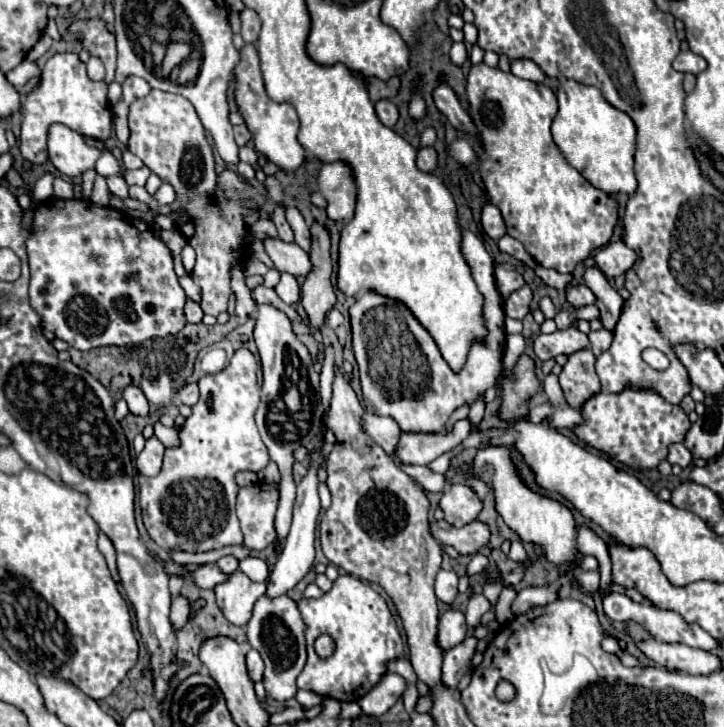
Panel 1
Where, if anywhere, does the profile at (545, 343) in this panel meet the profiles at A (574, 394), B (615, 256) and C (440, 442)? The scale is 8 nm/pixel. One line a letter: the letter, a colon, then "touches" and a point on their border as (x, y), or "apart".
A: touches (579, 350)
B: apart
C: apart

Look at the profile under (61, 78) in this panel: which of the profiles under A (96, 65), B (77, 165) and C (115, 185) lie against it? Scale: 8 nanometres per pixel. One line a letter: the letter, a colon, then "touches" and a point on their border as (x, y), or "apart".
A: touches (90, 77)
B: touches (63, 125)
C: apart

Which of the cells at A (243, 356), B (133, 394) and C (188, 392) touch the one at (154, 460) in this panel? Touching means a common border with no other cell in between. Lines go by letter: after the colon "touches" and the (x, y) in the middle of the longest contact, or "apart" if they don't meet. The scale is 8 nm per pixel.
A: touches (160, 467)
B: apart
C: apart

